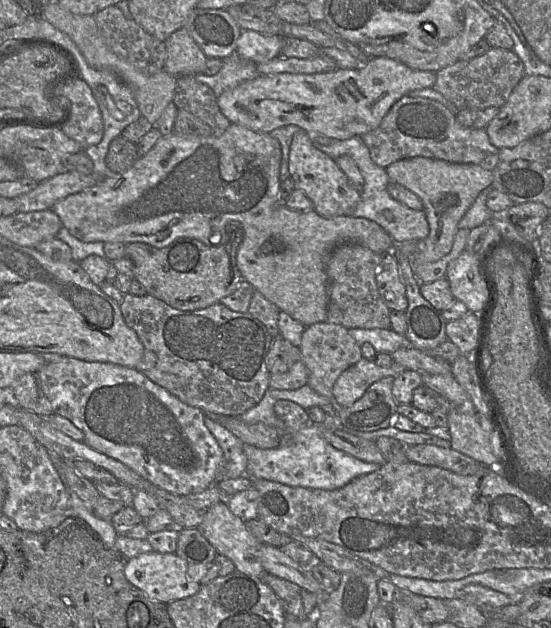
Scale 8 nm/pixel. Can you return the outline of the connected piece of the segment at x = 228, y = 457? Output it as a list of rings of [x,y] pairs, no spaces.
[[[205,415],[204,423],[223,451],[223,462],[218,470],[218,482],[246,474],[247,457],[243,442],[222,425]]]

